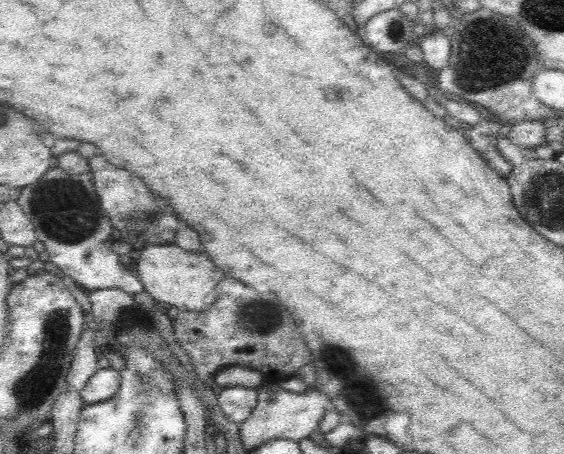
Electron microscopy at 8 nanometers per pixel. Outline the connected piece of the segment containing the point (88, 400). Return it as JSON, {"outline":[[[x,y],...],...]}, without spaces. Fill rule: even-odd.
{"outline":[[[111,367],[101,368],[85,384],[81,397],[86,405],[104,402],[118,392],[120,381],[120,371]]]}

